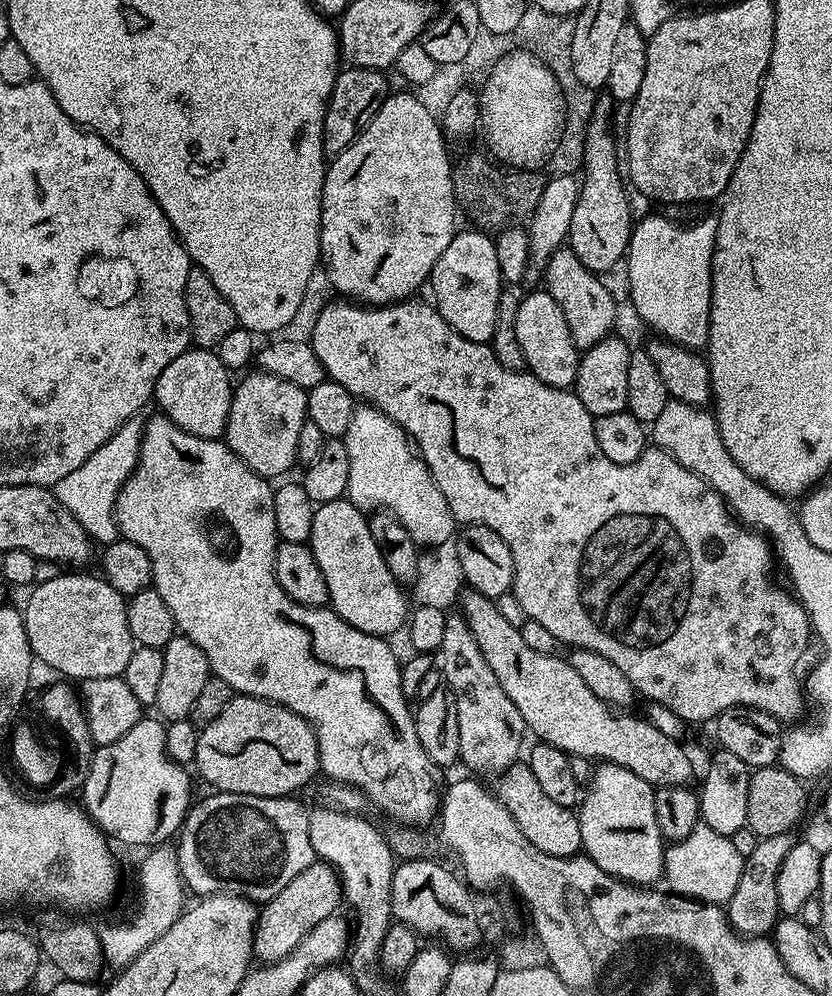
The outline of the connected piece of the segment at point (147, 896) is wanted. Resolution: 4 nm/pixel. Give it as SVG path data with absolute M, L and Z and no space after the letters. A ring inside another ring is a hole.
M165 842L153 847L140 868L140 905L136 908L136 917L125 924L108 924L99 929L100 946L104 959L116 970L127 969L158 938L165 936L185 911L184 879L180 876L180 858L177 849ZM172 847L172 848L171 848Z

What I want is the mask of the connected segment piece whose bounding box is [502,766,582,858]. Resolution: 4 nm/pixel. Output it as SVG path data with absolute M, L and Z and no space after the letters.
M527 766L517 767L508 778L509 783L504 788L502 803L504 809L514 818L514 822L518 822L522 834L526 834L526 838L535 848L542 850L542 854L561 858L575 857L582 848L579 815L571 808L558 806L558 802L550 802L550 798L542 794L534 774L530 774Z

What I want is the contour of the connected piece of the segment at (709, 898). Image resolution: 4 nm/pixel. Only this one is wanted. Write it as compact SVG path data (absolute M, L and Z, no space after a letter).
M699 824L686 839L667 847L664 876L675 895L724 906L738 888L744 861L745 857L738 854L729 837L718 836L706 825Z

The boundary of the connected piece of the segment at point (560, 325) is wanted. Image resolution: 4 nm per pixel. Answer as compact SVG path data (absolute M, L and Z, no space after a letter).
M538 290L530 291L532 293L528 297L525 295L521 299L518 306L518 318L516 319L518 346L522 346L522 358L524 359L525 369L546 386L565 390L571 389L578 378L580 357L582 355L581 349L576 347L574 338L570 334L570 326L566 322L566 314L562 310L562 306L558 306L558 302L554 302L554 298L547 290L534 291Z

